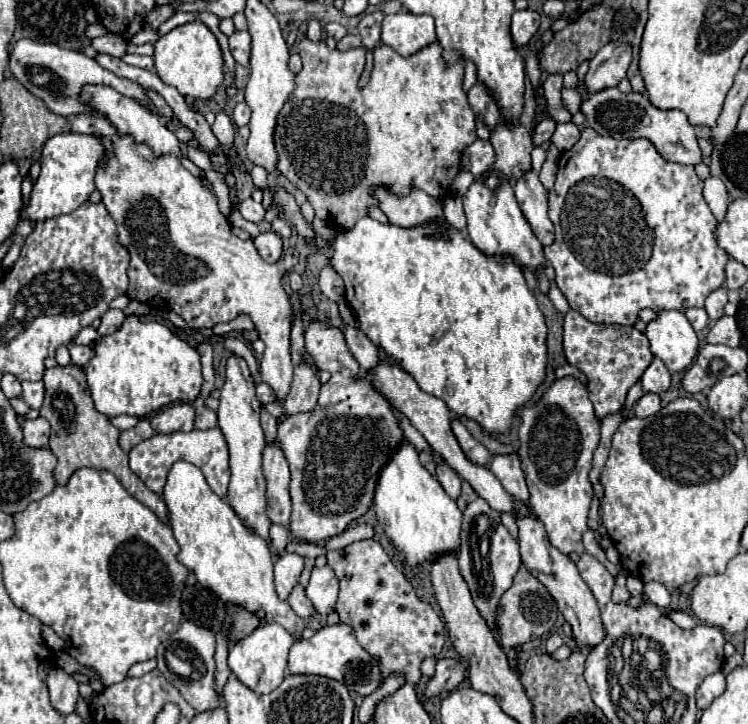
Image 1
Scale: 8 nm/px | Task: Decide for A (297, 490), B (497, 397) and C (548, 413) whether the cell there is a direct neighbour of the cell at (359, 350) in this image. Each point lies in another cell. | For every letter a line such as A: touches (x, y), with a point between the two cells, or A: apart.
A: touches (351, 352)
B: touches (370, 339)
C: apart

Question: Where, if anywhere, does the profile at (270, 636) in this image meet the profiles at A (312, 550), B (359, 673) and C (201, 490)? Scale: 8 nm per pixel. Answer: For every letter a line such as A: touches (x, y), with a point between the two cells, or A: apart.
A: apart
B: touches (288, 655)
C: touches (284, 628)

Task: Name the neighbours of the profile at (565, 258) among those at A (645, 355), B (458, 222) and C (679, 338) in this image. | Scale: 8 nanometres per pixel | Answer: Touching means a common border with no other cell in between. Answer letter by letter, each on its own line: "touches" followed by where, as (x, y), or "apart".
A: touches (599, 322)
B: apart
C: touches (671, 309)

